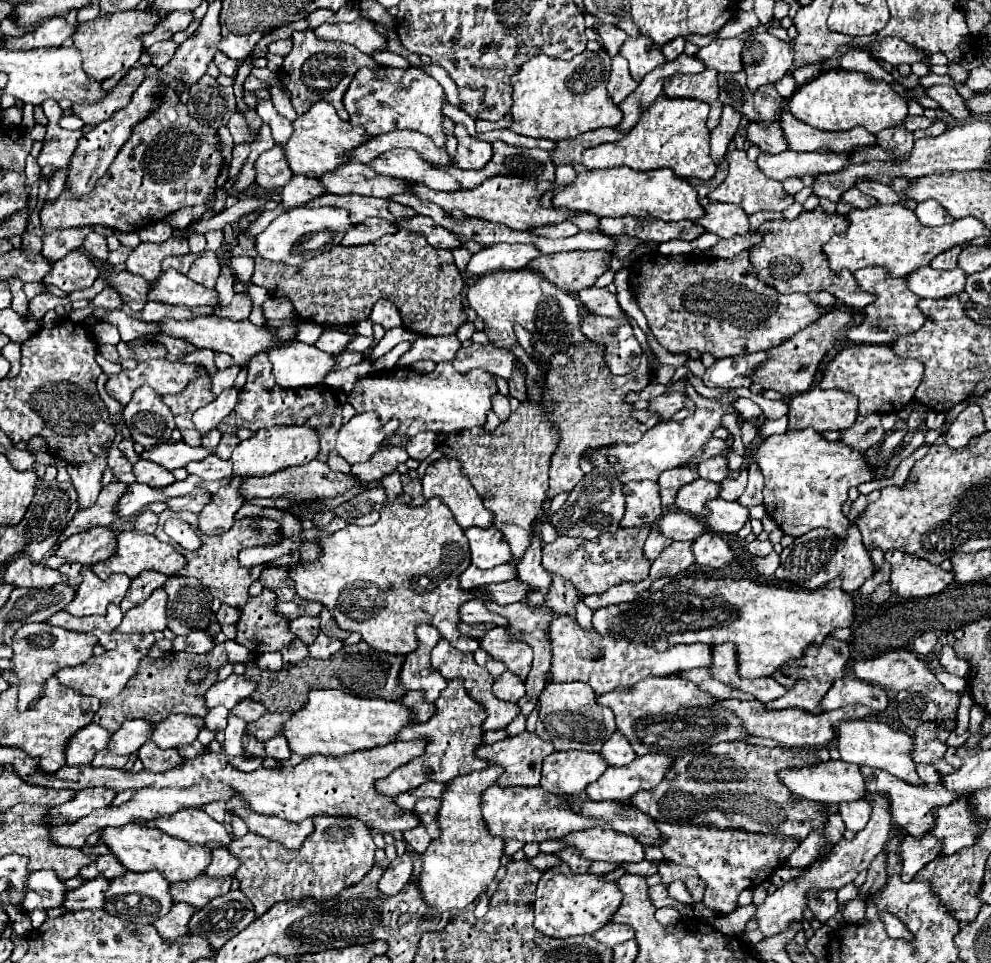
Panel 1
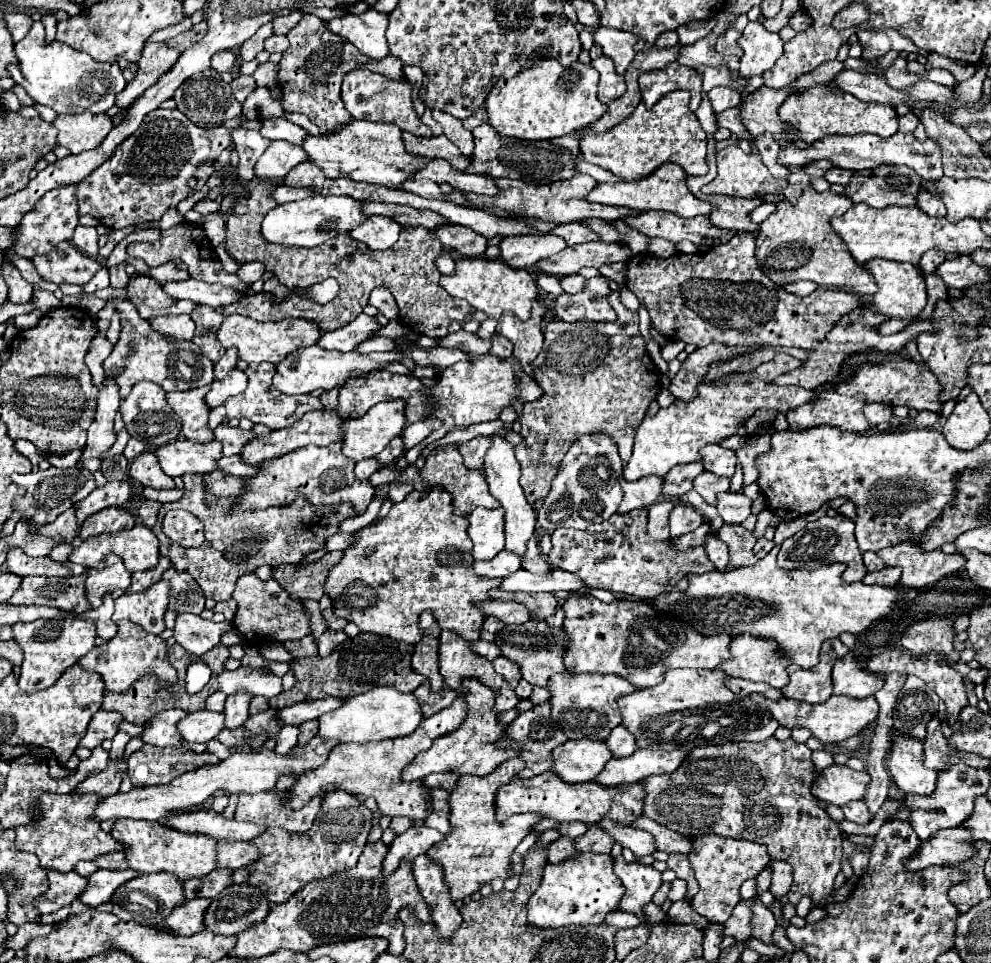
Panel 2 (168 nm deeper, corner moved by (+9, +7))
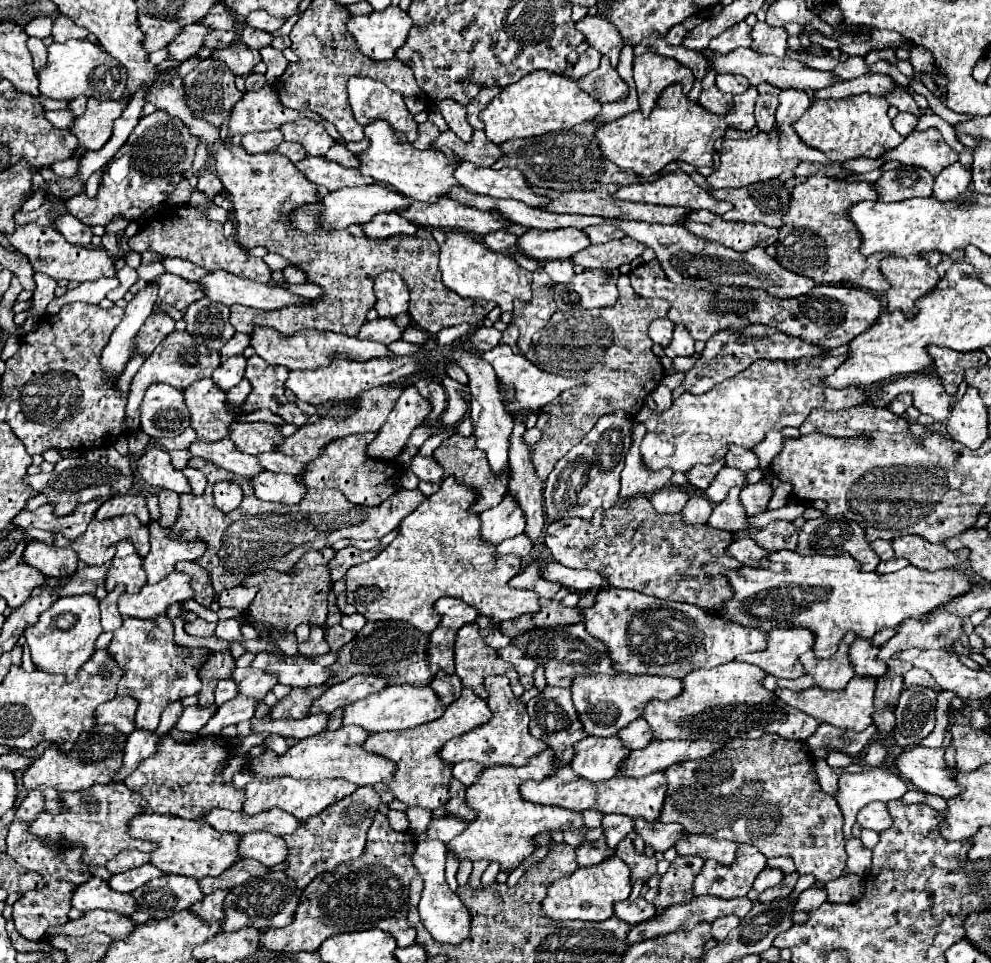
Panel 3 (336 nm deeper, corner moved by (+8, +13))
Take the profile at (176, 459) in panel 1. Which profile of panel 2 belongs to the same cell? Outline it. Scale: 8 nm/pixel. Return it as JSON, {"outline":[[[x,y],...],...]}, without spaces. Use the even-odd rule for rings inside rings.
{"outline":[[[176,441],[156,449],[156,457],[166,475],[176,477],[184,473],[212,473],[218,469],[218,459],[224,457],[222,443],[194,443]]]}

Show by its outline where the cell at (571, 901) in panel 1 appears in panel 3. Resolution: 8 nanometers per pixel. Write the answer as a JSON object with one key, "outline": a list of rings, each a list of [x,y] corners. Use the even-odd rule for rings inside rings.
{"outline":[[[613,855],[609,861],[601,861],[601,865],[591,865],[589,869],[579,867],[569,877],[561,881],[553,881],[547,889],[547,897],[541,901],[543,913],[549,919],[565,921],[565,919],[581,919],[581,921],[605,921],[613,917],[613,903],[623,901],[631,893],[629,883],[629,867]]]}

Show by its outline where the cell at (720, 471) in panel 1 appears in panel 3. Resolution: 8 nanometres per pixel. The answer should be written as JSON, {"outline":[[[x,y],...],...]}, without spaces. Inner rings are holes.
{"outline":[[[729,445],[729,453],[725,453],[725,463],[729,467],[741,469],[741,471],[749,471],[749,469],[755,469],[759,465],[753,451],[739,447],[739,445]]]}

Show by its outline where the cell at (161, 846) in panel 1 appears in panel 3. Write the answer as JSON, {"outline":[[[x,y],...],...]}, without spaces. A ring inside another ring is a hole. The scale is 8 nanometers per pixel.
{"outline":[[[139,813],[129,821],[129,835],[137,839],[147,839],[157,843],[157,849],[151,855],[151,865],[161,869],[163,873],[185,875],[193,879],[203,879],[207,875],[215,877],[221,875],[227,867],[231,867],[237,857],[237,841],[239,835],[235,833],[219,833],[205,821],[187,821],[173,815],[159,815],[159,813]]]}

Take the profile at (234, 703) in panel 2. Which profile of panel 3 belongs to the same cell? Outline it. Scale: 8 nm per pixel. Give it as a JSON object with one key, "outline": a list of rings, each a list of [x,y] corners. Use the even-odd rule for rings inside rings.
{"outline":[[[253,667],[235,669],[233,671],[233,681],[237,681],[239,695],[257,697],[257,699],[263,699],[265,693],[271,691],[273,685],[277,683],[277,679],[273,675],[267,675],[265,671],[253,669]]]}

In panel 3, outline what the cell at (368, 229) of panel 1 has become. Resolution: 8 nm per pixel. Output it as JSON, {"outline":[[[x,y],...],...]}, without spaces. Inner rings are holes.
{"outline":[[[379,213],[373,217],[373,221],[363,225],[363,233],[369,239],[383,239],[383,237],[393,237],[393,235],[411,235],[419,229],[419,225],[407,221],[399,213]]]}

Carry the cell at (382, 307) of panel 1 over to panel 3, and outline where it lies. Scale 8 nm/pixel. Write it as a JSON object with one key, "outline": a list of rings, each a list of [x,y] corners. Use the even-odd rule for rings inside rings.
{"outline":[[[393,271],[381,273],[375,279],[375,295],[377,295],[375,309],[379,317],[395,317],[407,311],[409,289],[399,273]]]}

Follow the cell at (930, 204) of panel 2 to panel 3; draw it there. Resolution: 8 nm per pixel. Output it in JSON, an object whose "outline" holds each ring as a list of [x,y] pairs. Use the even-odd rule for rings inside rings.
{"outline":[[[953,163],[943,169],[935,177],[933,185],[933,197],[937,201],[951,201],[953,197],[959,197],[967,191],[967,185],[971,181],[971,167],[963,167],[961,163]]]}

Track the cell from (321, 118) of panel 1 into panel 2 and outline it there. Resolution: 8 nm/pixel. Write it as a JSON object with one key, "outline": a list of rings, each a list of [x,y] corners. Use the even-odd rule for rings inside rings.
{"outline":[[[352,121],[336,131],[336,135],[310,135],[308,141],[304,141],[302,149],[308,153],[310,161],[316,163],[330,179],[350,175],[354,181],[384,185],[390,189],[400,189],[404,181],[410,181],[412,175],[428,163],[428,159],[410,155],[404,149],[400,127],[372,121]]]}

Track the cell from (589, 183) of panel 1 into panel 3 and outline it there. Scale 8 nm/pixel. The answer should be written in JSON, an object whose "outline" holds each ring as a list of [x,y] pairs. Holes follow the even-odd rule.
{"outline":[[[681,169],[667,173],[655,181],[643,181],[643,183],[619,187],[615,197],[625,201],[665,205],[665,207],[687,207],[695,211],[707,209],[717,215],[723,215],[733,207],[729,201],[719,201],[711,197],[705,189],[695,185],[693,179]]]}

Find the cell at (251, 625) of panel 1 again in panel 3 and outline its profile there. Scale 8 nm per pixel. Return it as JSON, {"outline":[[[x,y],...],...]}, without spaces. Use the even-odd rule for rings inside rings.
{"outline":[[[325,547],[321,551],[309,551],[301,561],[295,565],[295,575],[279,573],[275,569],[265,569],[261,573],[255,573],[253,577],[247,577],[241,585],[243,587],[257,587],[257,595],[253,603],[247,609],[247,615],[263,623],[265,627],[271,627],[279,633],[293,633],[297,625],[323,625],[327,617],[327,591],[329,587],[329,569],[327,563],[335,551],[331,547]]]}

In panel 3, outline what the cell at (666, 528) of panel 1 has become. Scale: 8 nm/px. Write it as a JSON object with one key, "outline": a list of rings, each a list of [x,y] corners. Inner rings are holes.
{"outline":[[[691,495],[681,515],[683,515],[683,521],[689,525],[705,525],[711,511],[713,511],[713,505],[703,495]]]}

